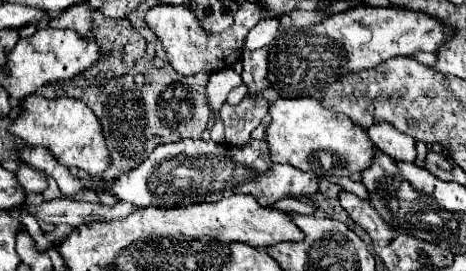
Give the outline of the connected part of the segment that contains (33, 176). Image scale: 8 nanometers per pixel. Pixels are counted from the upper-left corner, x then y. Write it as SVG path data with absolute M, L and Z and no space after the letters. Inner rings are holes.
M20 165L16 171L16 177L26 193L42 193L48 187L46 175L28 167L28 165Z

